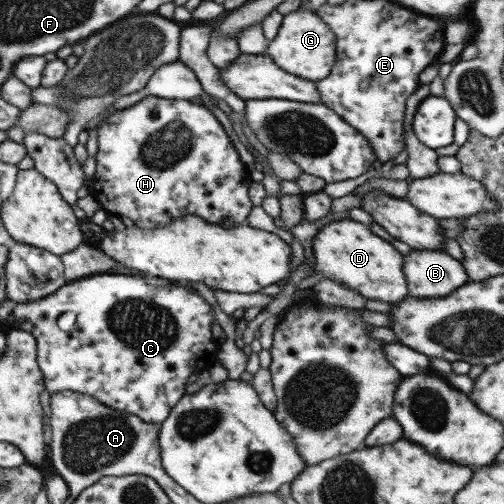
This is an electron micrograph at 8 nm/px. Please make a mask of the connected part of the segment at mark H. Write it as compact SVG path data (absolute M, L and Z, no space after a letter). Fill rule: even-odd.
M148 95L132 106L114 111L98 128L96 174L90 194L107 213L128 217L134 226L158 228L172 218L188 214L200 216L210 224L232 221L246 224L253 204L248 188L250 172L240 162L232 141L216 116L199 101L176 100Z

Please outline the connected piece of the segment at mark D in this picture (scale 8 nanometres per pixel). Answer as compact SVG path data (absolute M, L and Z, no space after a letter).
M354 220L333 221L328 225L320 225L313 240L313 255L315 257L314 273L297 285L297 291L313 289L320 277L334 282L340 280L349 289L354 289L366 299L396 303L408 296L406 276L402 270L404 256L392 248L386 240L370 232L368 225Z

